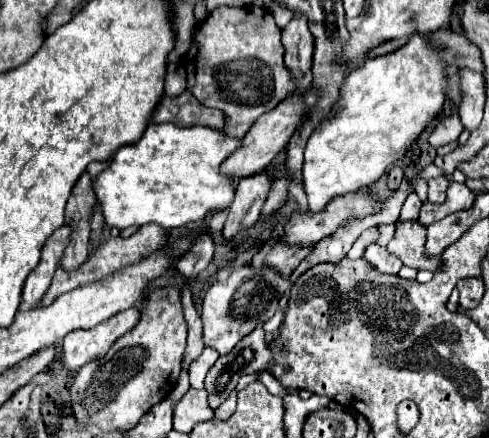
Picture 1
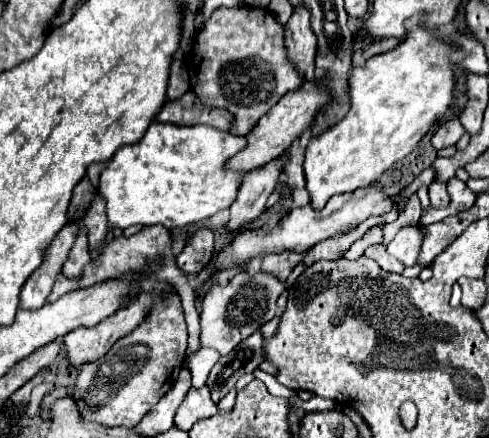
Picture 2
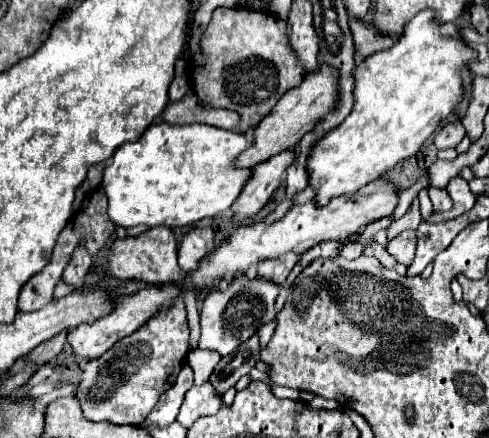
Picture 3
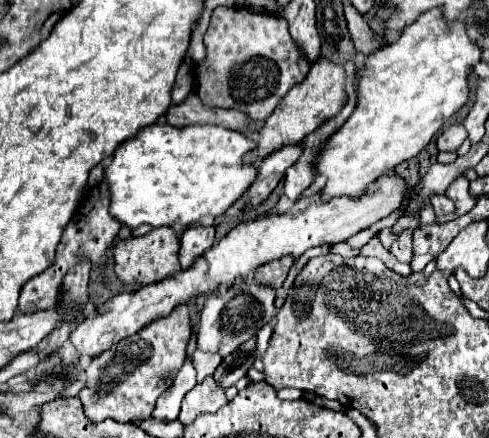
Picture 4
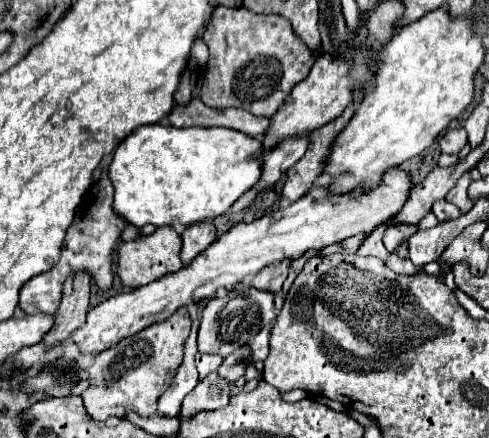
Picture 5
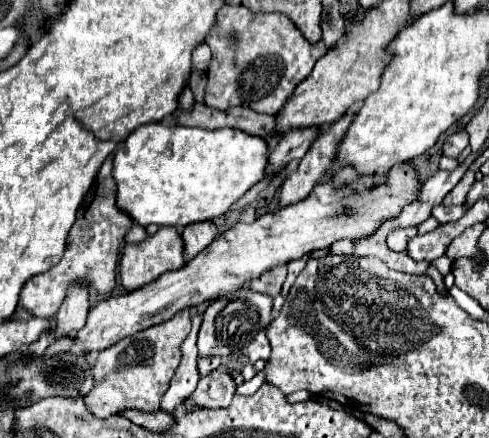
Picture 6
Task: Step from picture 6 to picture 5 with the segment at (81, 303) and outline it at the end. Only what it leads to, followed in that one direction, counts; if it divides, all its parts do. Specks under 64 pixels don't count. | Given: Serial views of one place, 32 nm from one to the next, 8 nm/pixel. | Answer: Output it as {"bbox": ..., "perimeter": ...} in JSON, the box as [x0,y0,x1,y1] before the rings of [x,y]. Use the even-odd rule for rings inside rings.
{"bbox":[46,274,90,348],"perimeter":[[[76,274],[64,284],[64,300],[54,316],[54,328],[46,334],[46,348],[68,340],[70,334],[80,328],[88,314],[88,296],[90,296],[90,278],[88,274]]]}

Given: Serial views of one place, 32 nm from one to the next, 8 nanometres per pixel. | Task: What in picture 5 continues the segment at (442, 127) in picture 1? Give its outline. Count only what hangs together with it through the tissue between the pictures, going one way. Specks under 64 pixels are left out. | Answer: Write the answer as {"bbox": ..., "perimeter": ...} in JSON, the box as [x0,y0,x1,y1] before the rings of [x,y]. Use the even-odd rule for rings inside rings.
{"bbox":[440,128,468,154],"perimeter":[[[464,128],[448,130],[448,132],[444,134],[444,138],[440,140],[442,152],[448,152],[448,154],[458,154],[466,144],[468,144],[468,134],[466,134]]]}

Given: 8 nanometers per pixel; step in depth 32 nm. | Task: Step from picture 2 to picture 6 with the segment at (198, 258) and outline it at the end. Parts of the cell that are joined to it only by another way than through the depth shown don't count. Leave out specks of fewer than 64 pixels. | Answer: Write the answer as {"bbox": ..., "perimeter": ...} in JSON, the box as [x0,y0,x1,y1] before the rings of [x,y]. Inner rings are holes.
{"bbox":[182,220,218,260],"perimeter":[[[210,220],[188,224],[188,228],[184,228],[182,232],[184,246],[186,246],[186,260],[194,258],[200,250],[204,250],[216,238],[216,234],[218,234],[216,224]]]}

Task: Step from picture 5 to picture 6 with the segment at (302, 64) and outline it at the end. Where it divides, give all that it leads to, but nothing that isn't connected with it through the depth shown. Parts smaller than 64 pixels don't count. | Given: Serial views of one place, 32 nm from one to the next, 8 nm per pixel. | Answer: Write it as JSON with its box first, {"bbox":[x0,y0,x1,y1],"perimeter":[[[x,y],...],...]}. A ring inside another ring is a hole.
{"bbox":[206,4,326,114],"perimeter":[[[242,4],[224,6],[218,12],[218,26],[208,34],[206,44],[212,50],[206,104],[216,110],[244,104],[262,114],[276,114],[326,52],[326,44],[322,40],[310,44],[290,16],[280,12],[254,14]]]}

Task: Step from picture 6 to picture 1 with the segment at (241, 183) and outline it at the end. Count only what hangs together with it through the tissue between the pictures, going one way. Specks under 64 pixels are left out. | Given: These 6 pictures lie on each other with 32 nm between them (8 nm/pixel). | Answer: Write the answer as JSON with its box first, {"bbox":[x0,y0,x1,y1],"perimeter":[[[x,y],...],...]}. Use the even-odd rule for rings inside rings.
{"bbox":[94,122,242,228],"perimeter":[[[150,122],[144,136],[136,144],[122,146],[114,156],[110,166],[96,176],[94,192],[98,202],[102,204],[106,226],[108,228],[128,228],[128,226],[144,226],[144,224],[160,224],[162,228],[180,228],[190,222],[204,220],[206,216],[228,208],[236,194],[238,180],[230,174],[220,172],[220,164],[242,146],[240,138],[226,136],[222,130],[214,130],[208,126],[192,126],[182,128],[174,124],[156,124]]]}

